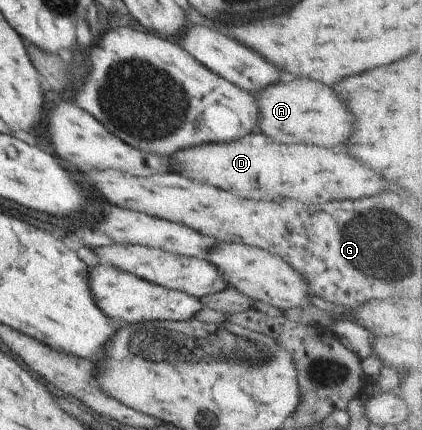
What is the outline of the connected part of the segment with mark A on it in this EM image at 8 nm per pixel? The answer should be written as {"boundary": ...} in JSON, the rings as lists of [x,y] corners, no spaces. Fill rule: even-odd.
{"boundary":[[[309,79],[277,81],[252,94],[259,106],[255,130],[283,145],[314,145],[339,150],[341,143],[353,131],[353,115],[331,87],[313,83]]]}

